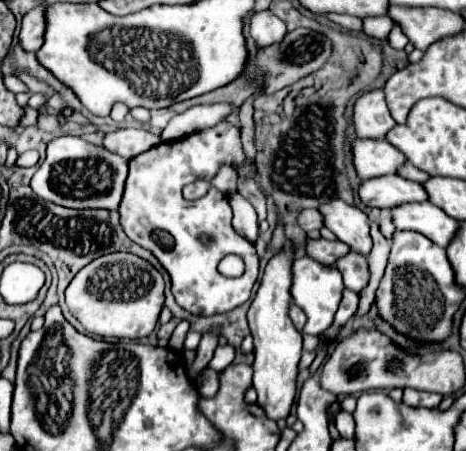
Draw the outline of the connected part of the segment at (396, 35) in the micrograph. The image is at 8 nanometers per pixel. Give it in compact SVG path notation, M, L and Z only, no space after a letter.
M395 23L393 25L393 29L391 29L391 33L389 33L389 43L391 43L391 47L395 47L395 49L403 49L405 45L407 45L407 35L401 31L401 27Z

